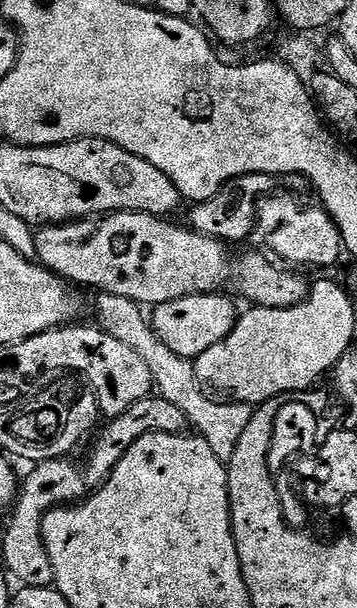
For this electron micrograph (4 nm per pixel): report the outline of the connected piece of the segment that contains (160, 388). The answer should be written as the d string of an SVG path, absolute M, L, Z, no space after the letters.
M97 294L95 298L97 319L95 322L100 330L105 331L110 337L118 337L122 345L130 345L130 349L134 349L138 357L146 361L146 365L150 368L153 388L158 392L159 398L171 401L177 409L182 409L182 413L188 418L191 430L204 438L206 445L214 449L219 459L226 461L234 457L238 440L242 438L246 425L250 425L253 404L221 403L220 400L206 394L198 385L195 362L186 357L178 357L174 349L168 348L161 341L141 304L117 295Z

